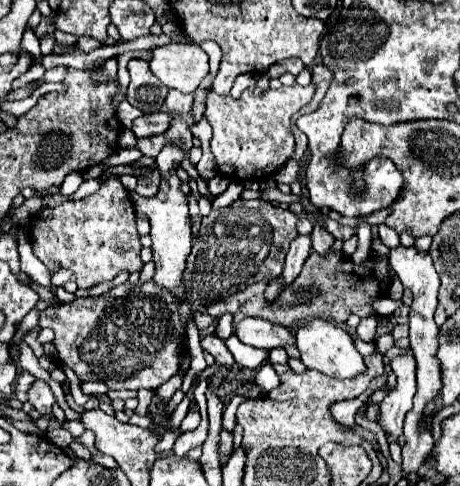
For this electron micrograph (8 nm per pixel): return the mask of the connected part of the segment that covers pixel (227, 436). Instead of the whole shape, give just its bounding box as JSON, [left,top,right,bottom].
[219,428,233,460]

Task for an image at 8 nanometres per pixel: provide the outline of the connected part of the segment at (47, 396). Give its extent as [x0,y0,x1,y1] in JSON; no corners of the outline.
[27,380,55,414]

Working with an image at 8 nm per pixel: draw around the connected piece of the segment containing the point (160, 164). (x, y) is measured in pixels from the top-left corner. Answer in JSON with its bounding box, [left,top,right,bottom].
[130,146,191,296]

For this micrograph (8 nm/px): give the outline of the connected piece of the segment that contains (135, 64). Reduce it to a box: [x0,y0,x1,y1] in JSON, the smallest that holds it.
[127,58,167,114]

